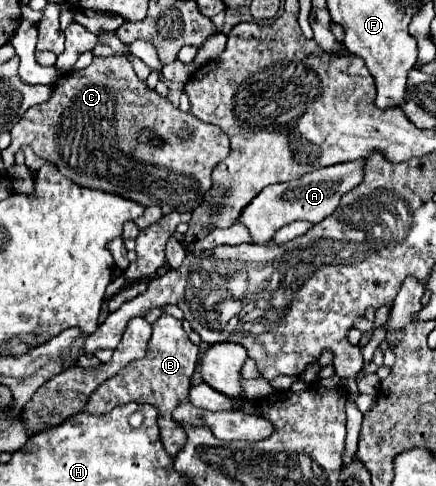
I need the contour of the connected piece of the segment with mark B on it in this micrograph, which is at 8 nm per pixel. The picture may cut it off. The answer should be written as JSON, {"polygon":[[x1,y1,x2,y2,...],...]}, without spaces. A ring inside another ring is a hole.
{"polygon":[[162,313,154,323,152,323,152,337,146,347,146,355,142,359,136,359,128,363,120,373,114,377,106,379,92,395,88,395,84,413,90,415,106,415,118,405,126,405,130,401,138,403,150,403,160,409,158,417,158,427,160,427,160,439,170,457,176,457,176,453,186,445,186,431,182,425,178,425,172,417,174,409,188,401,188,391,190,391,190,377,194,373,198,359,198,347,188,339,188,335,182,329,182,323,174,319,172,315]]}

